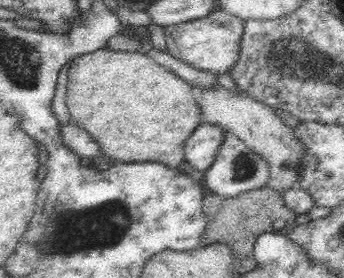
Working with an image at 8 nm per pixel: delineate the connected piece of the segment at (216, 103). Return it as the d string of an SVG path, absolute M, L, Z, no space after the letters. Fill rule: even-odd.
M211 85L201 90L197 105L201 111L202 121L212 125L218 124L262 156L269 165L272 179L281 179L286 188L297 185L296 167L300 163L303 147L297 142L295 135L291 134L291 128L282 124L280 118L274 114L274 109L221 85Z

